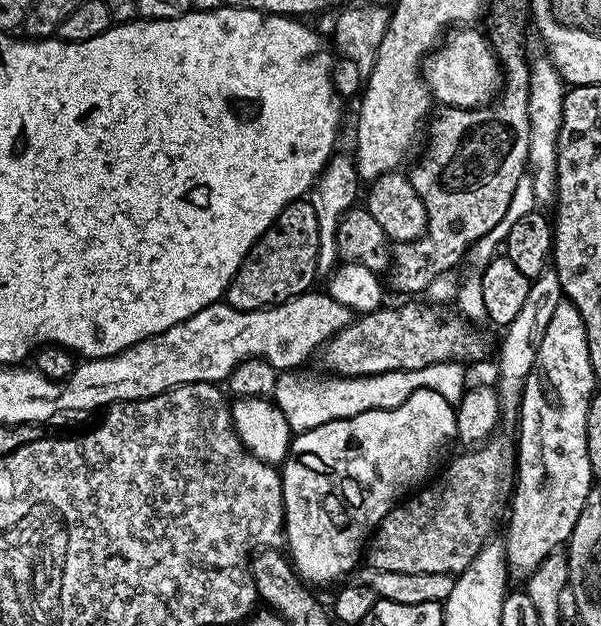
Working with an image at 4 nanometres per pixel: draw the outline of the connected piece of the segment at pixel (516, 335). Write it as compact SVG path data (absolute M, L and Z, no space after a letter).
M555 268L545 269L542 275L531 278L531 282L532 286L522 308L518 310L518 316L503 330L504 338L500 341L500 378L494 381L494 388L500 394L500 412L505 418L517 416L526 375L530 375L534 359L538 359L538 347L542 347L542 339L554 316L554 310L558 308L560 301L565 300L564 288Z

